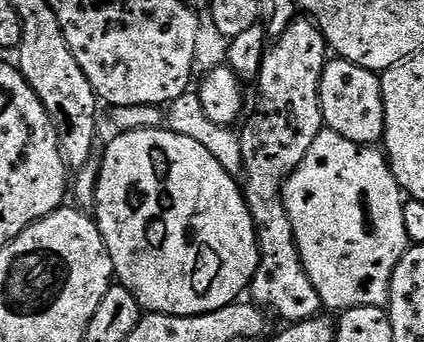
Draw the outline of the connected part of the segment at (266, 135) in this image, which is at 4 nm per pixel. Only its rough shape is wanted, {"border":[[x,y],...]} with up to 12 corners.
{"border":[[296,18],[266,50],[240,128],[261,264],[248,294],[281,321],[323,311],[286,179],[325,127],[325,34]]}

